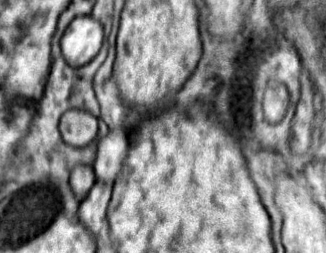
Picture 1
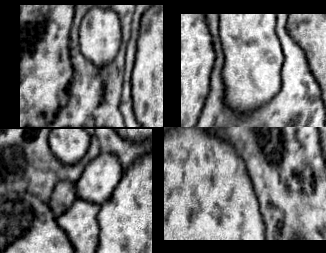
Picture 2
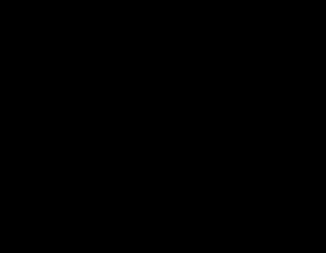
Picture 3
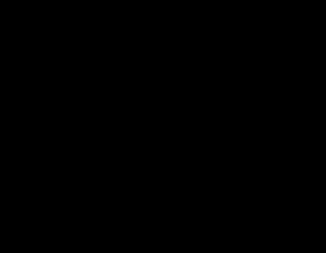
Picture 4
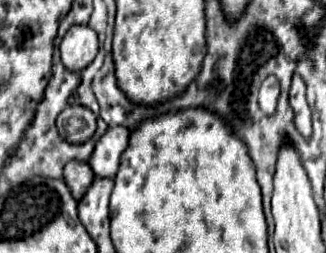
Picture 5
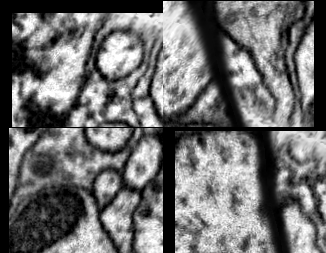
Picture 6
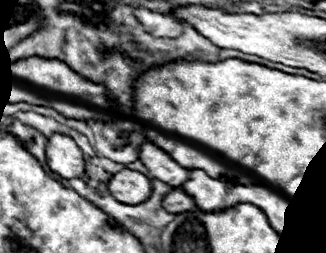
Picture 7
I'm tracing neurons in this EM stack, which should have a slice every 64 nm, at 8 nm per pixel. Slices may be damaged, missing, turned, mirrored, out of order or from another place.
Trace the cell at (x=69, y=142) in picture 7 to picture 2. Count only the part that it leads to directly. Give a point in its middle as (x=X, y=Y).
(x=99, y=30)

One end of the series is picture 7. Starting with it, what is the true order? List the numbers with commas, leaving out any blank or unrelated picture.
7, 5, 1, 6, 2

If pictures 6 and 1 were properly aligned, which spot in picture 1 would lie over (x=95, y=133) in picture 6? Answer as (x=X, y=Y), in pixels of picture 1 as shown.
(x=67, y=133)

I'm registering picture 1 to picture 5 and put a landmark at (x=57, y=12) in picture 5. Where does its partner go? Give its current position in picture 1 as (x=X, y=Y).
(x=56, y=8)

